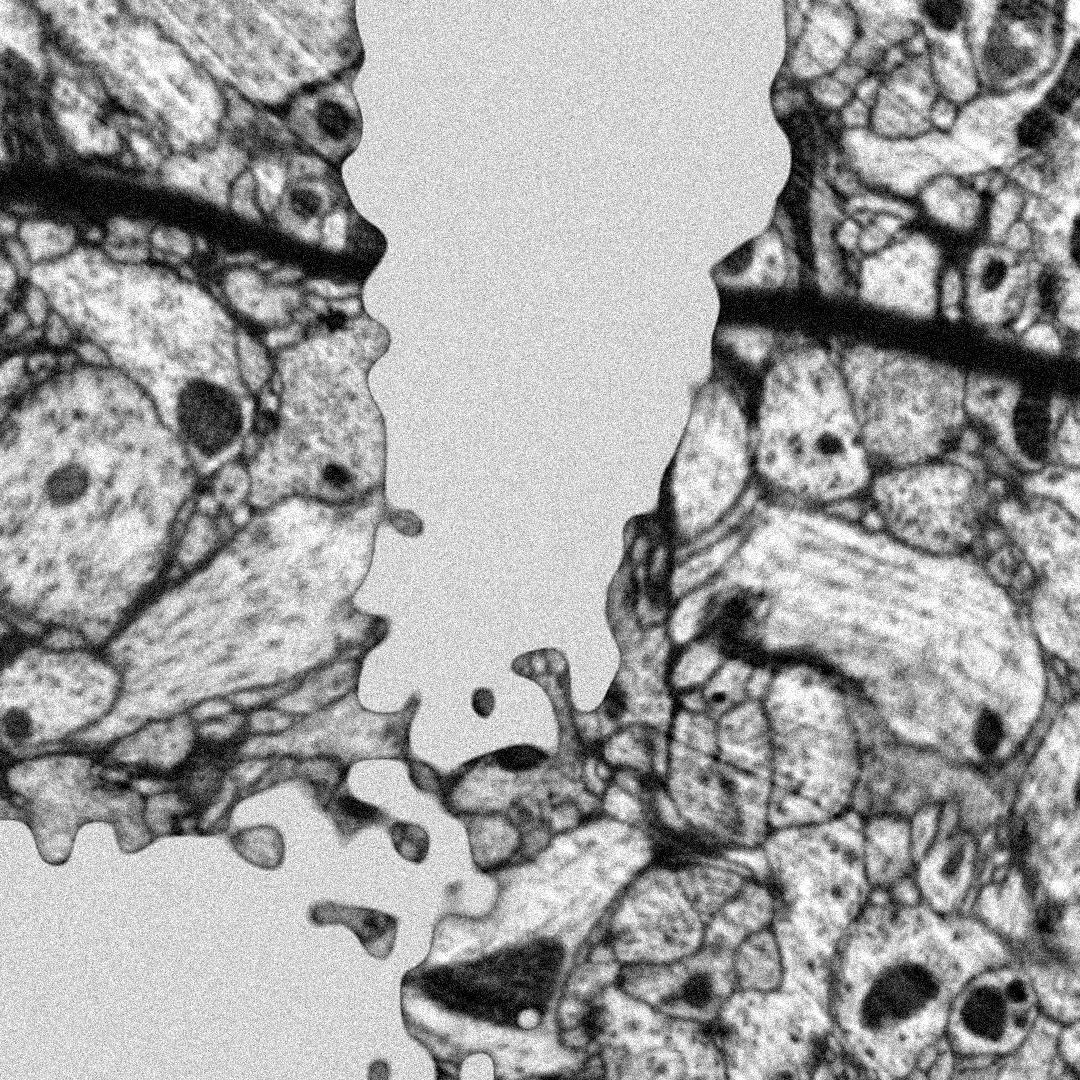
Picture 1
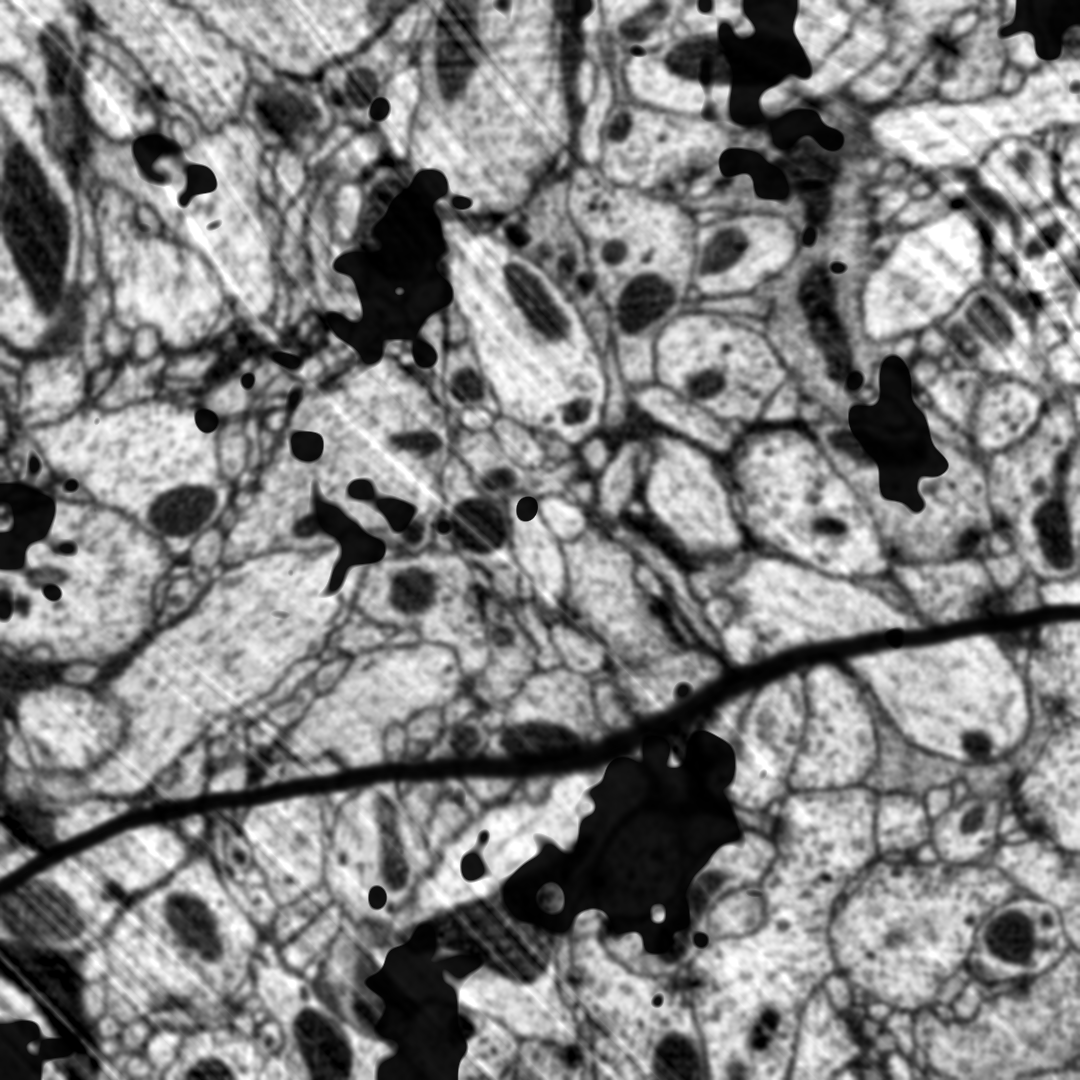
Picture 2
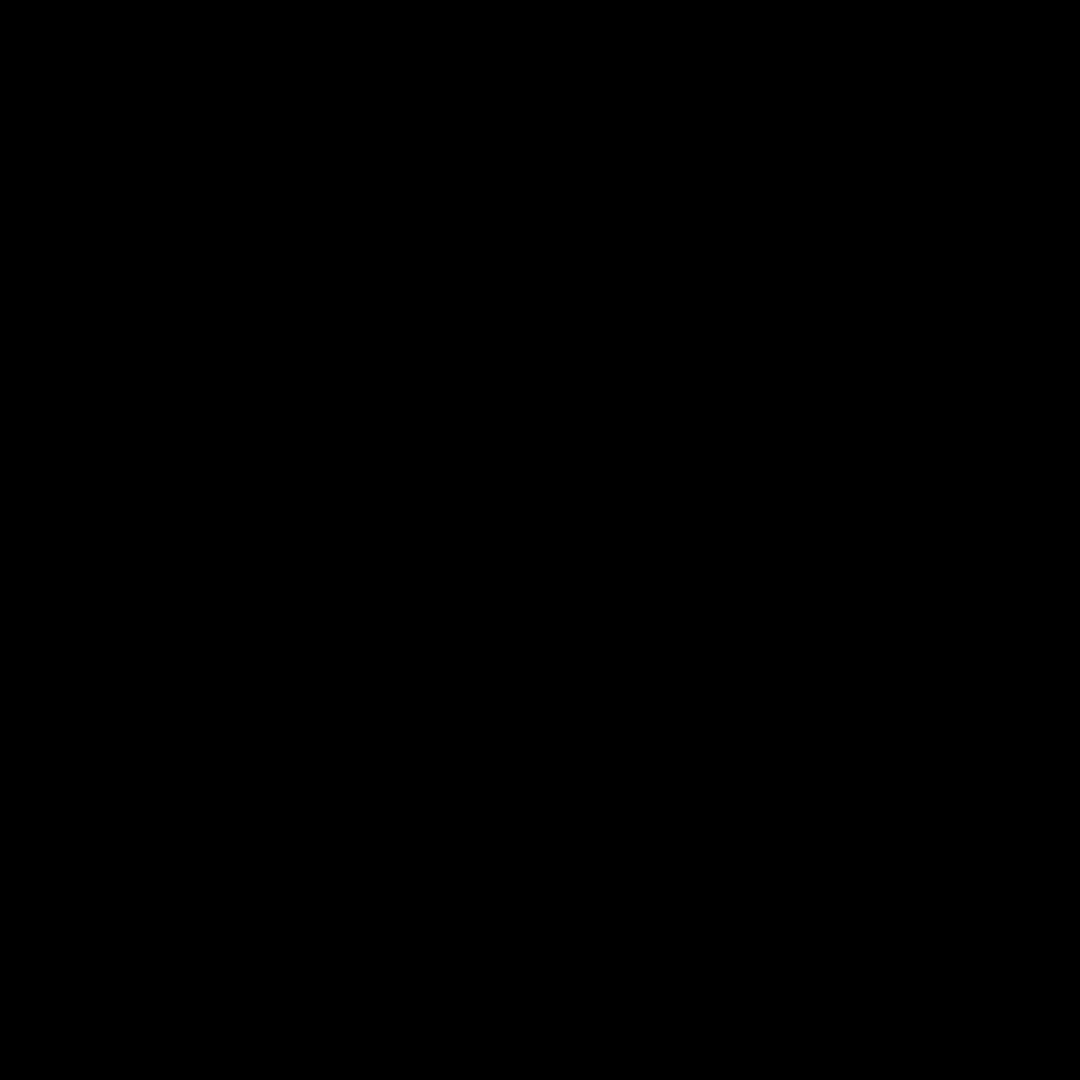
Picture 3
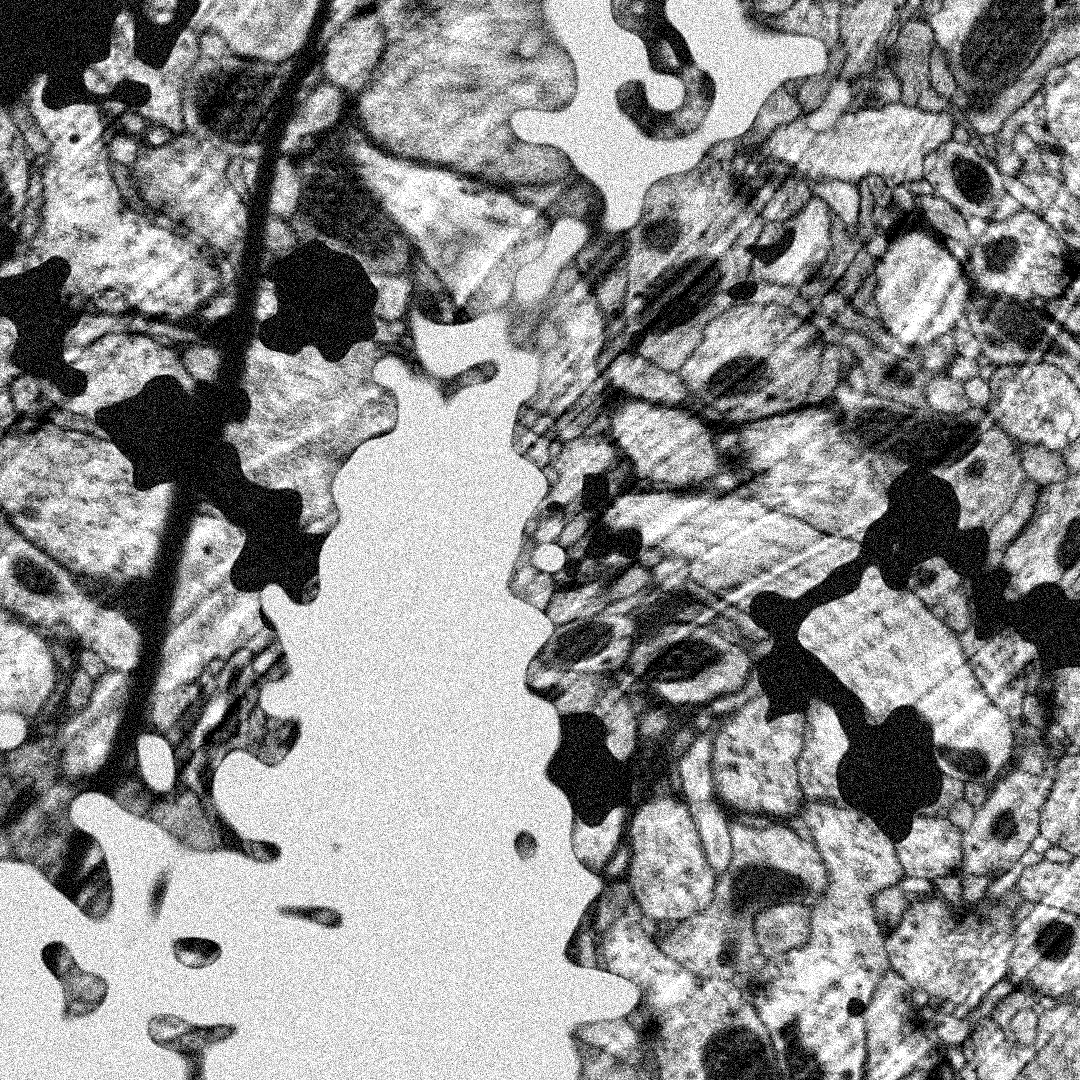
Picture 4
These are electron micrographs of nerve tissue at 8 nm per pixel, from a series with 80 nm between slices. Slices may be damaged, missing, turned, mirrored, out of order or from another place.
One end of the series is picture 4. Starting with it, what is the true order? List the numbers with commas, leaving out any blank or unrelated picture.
4, 2, 1

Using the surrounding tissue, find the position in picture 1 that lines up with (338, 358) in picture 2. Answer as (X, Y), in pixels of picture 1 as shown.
(339, 299)

